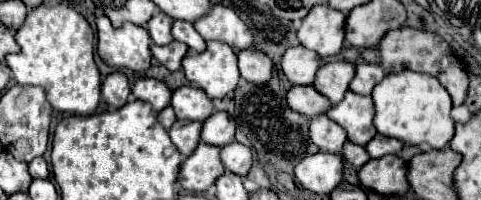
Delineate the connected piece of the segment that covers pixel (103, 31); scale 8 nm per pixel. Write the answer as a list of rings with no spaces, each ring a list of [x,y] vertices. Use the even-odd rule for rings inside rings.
[[[99,16],[97,24],[97,52],[101,60],[115,68],[129,68],[135,72],[151,66],[151,38],[143,26],[125,22],[121,28],[113,28],[109,18]]]

